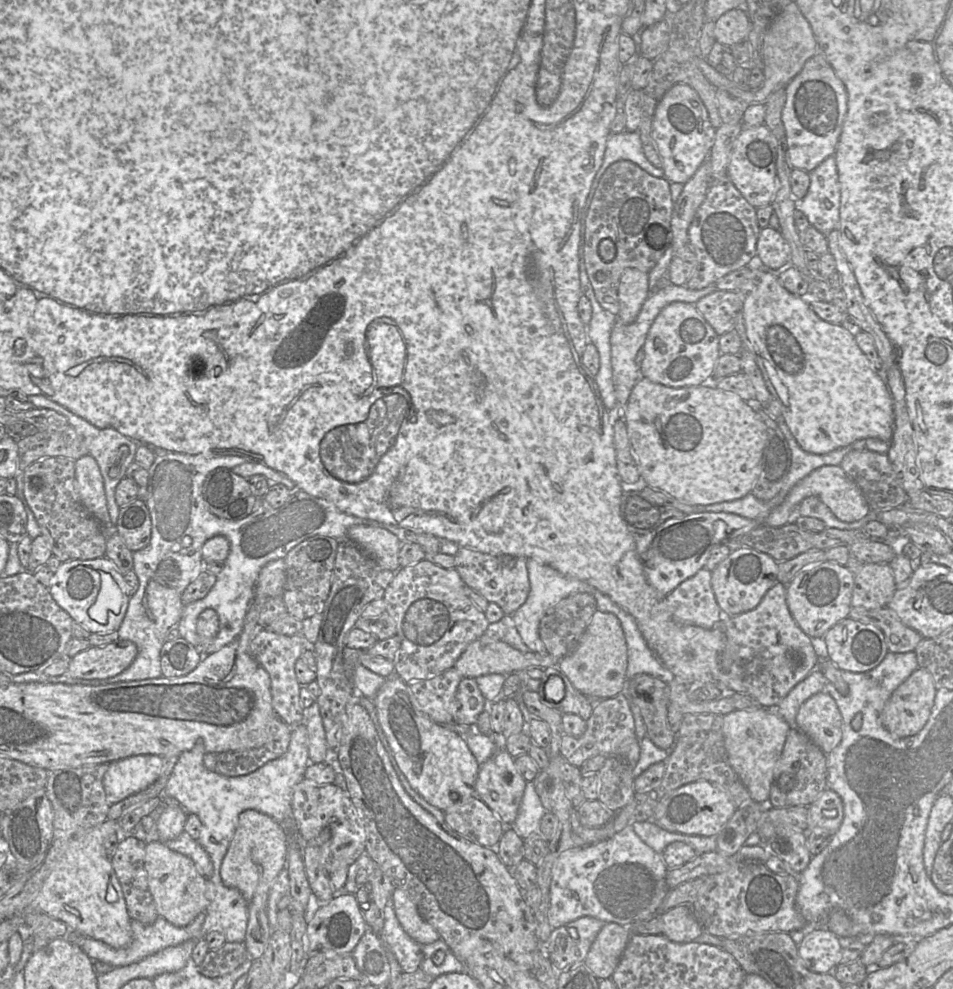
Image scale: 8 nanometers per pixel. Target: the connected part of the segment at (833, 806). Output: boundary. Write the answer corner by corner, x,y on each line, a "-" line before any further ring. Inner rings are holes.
826,789
808,806
807,829
820,835
834,835
844,818
841,797
833,790

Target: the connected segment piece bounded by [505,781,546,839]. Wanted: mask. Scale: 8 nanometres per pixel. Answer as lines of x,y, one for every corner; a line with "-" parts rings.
527,782
517,817
512,824
505,826
511,826
522,839
525,839
539,833
540,820
545,813
546,809
535,790
534,782

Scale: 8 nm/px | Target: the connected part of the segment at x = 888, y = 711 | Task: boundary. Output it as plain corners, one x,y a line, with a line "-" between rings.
918,668
890,696
880,713
882,725
899,738
916,735
930,717
936,692
931,673

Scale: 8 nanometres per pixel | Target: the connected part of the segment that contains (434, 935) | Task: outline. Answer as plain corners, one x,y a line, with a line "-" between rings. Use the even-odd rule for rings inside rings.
395,888
392,899
397,920
414,941
420,944
430,944
440,939
439,933
422,918
404,890

